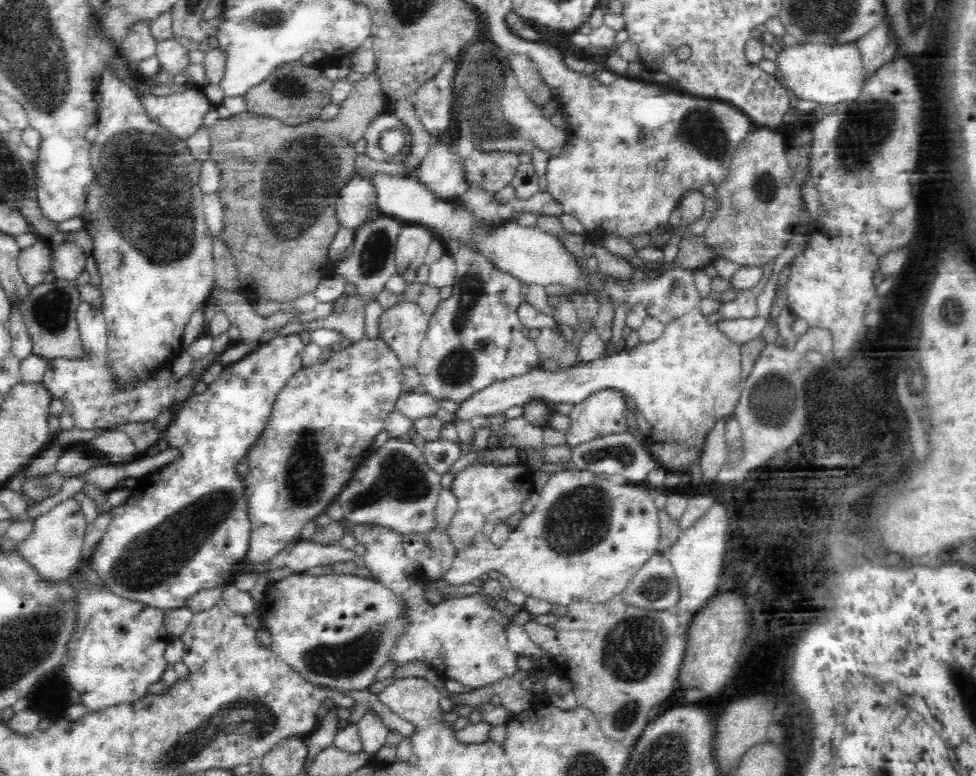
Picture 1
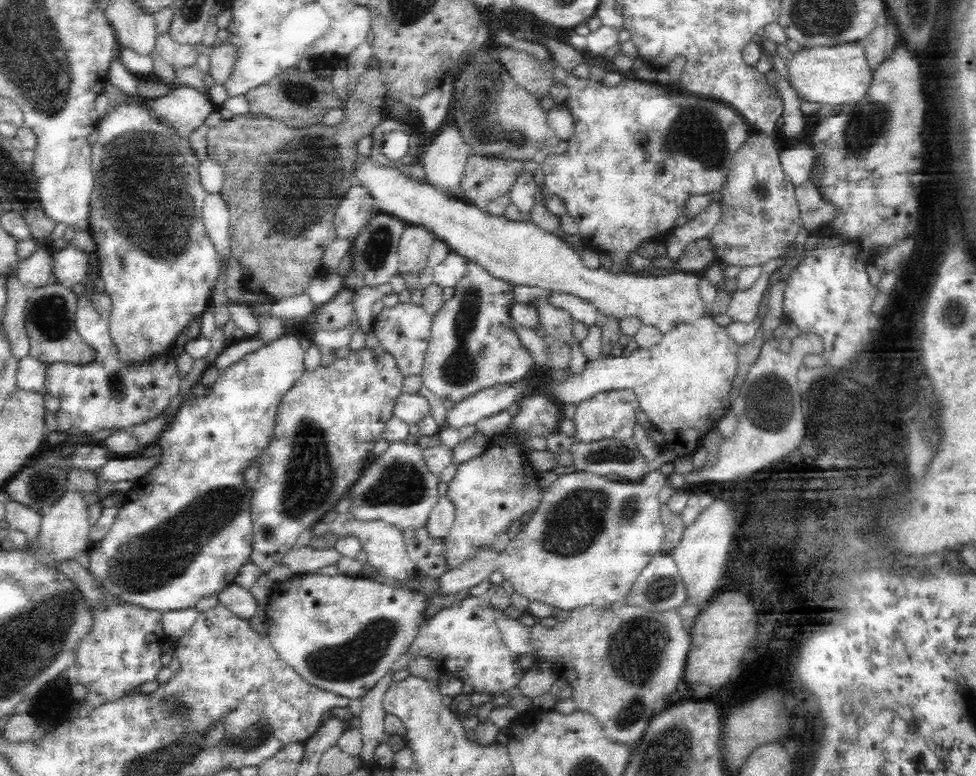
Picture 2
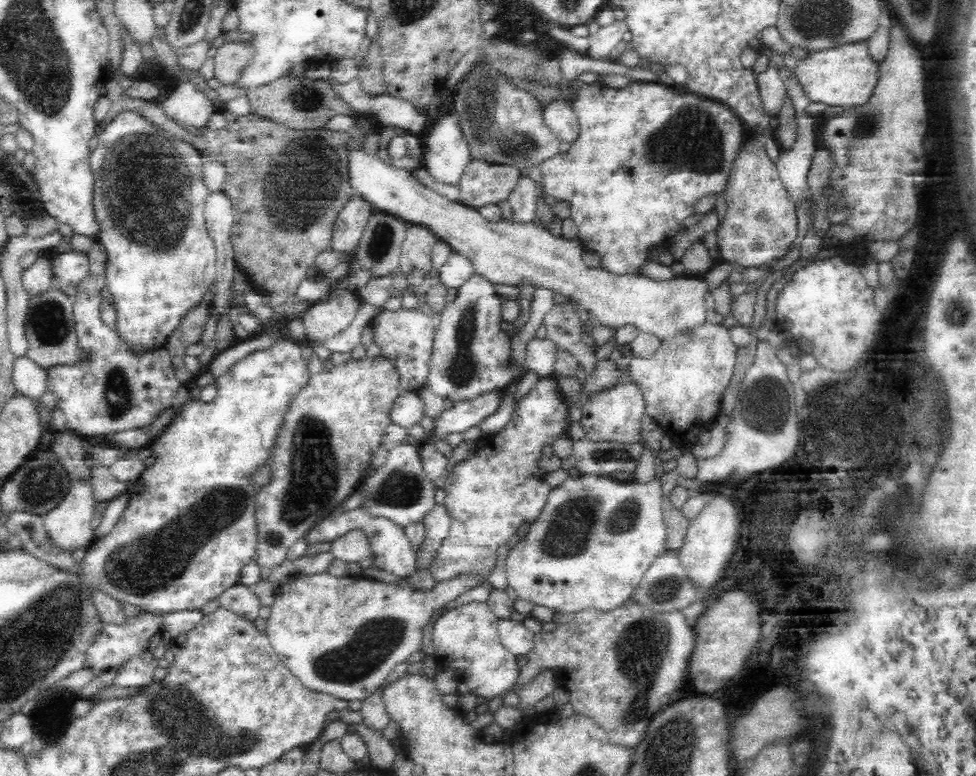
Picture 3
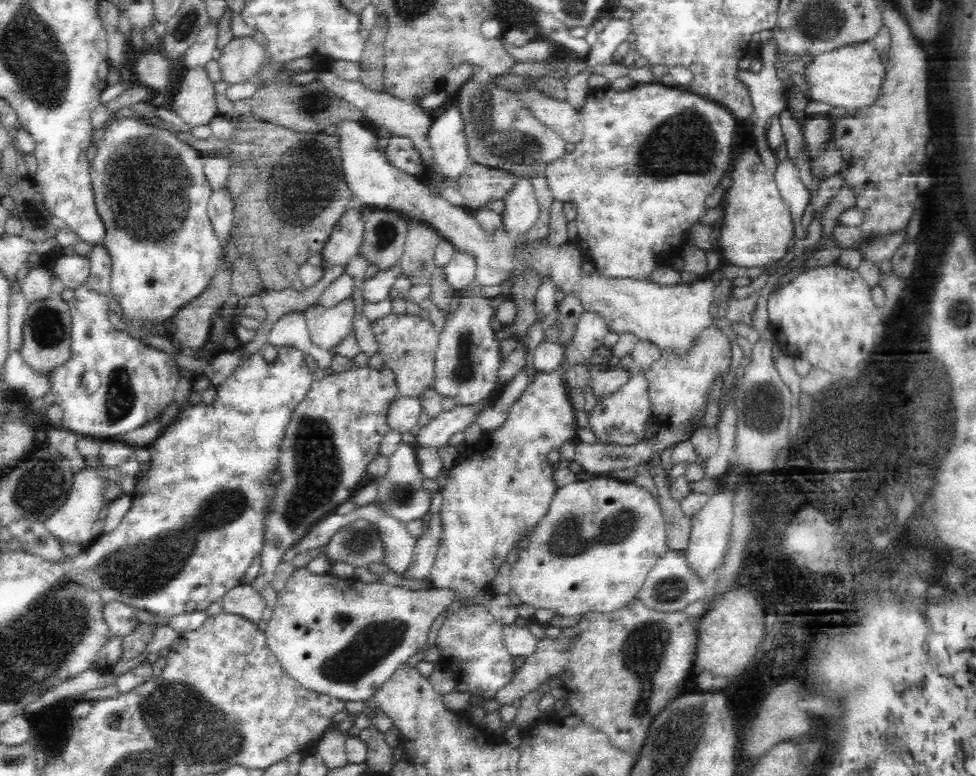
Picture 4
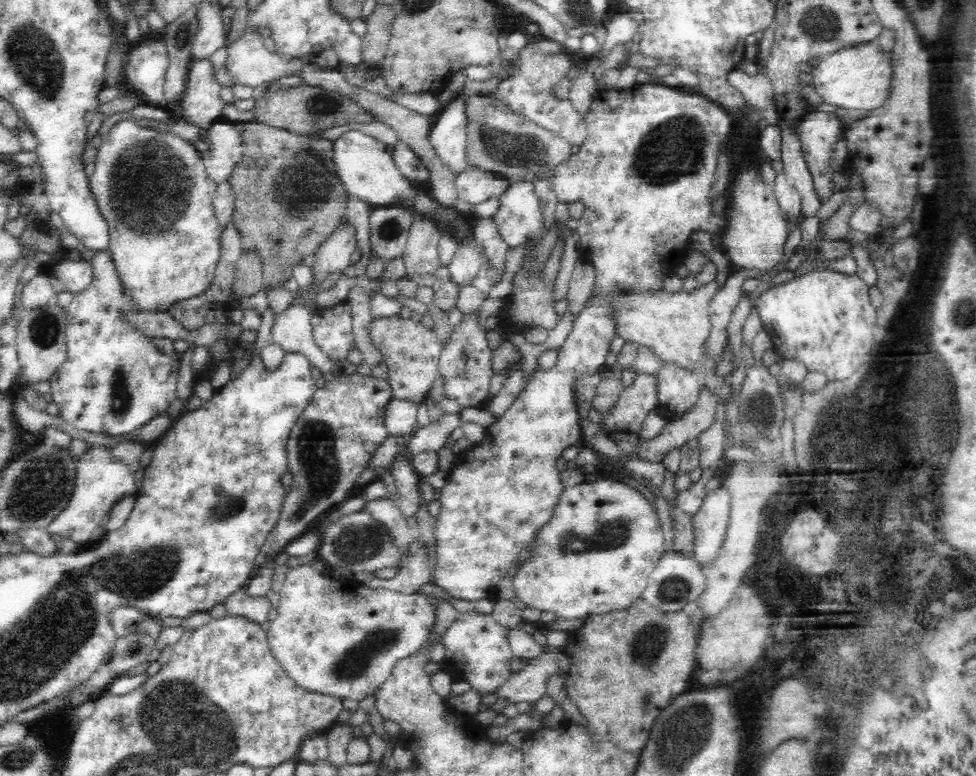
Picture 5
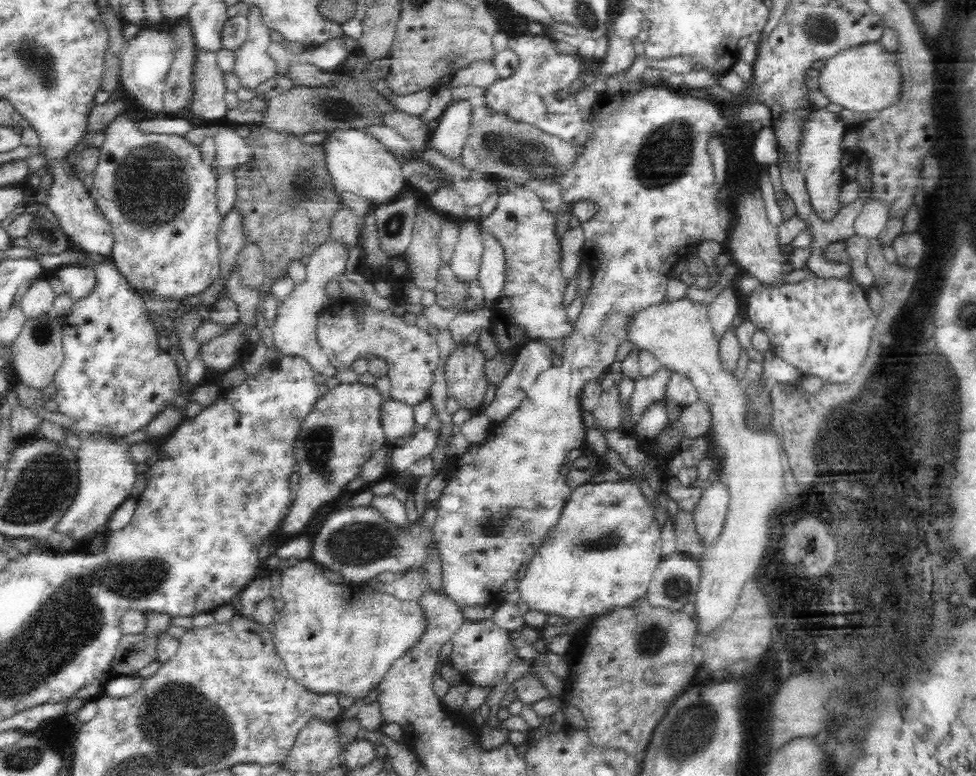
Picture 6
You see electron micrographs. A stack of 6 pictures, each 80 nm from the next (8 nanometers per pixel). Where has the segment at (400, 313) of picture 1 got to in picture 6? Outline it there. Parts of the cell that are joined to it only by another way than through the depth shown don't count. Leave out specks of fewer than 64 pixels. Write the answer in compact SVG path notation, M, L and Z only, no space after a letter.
M347 303L345 306L326 306L318 316L317 327L318 341L326 356L330 359L334 368L349 368L354 360L359 356L377 355L385 359L388 364L388 376L390 378L390 398L408 404L413 407L415 404L428 399L430 387L434 380L434 371L439 363L439 350L436 338L430 336L428 332L421 330L418 326L405 324L400 315L395 315L388 310L374 309L370 306L363 310L363 315L358 319L354 304Z

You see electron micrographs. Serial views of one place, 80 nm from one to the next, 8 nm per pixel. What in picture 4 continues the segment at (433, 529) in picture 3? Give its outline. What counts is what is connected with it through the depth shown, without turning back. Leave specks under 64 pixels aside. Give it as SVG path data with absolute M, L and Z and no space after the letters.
M429 513L429 522L425 533L420 536L413 550L413 559L409 567L401 574L410 580L428 580L438 550L441 533L441 516Z

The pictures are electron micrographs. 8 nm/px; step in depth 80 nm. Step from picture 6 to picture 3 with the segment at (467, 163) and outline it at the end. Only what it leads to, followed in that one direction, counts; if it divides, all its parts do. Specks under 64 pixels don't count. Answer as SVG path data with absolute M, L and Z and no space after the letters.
M481 56L471 67L471 71L464 75L454 90L454 116L458 119L459 127L469 146L471 158L487 160L488 162L503 162L515 164L524 171L527 167L538 165L560 152L560 141L548 128L544 120L544 107L526 90L518 89L510 77L503 73L498 65L488 56Z

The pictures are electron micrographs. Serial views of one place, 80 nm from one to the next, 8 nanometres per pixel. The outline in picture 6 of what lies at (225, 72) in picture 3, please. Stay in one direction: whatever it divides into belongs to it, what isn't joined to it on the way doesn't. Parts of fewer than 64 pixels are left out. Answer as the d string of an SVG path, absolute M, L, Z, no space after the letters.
M249 6L249 31L245 44L234 50L234 74L239 78L240 86L253 90L265 80L277 77L275 61L267 53L270 46L270 29L262 23L260 9Z

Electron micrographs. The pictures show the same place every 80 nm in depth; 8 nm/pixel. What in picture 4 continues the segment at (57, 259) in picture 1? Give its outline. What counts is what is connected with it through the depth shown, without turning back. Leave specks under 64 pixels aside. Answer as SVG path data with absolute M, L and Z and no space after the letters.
M62 255L52 266L51 272L65 288L77 289L82 286L90 276L91 263L88 257Z

